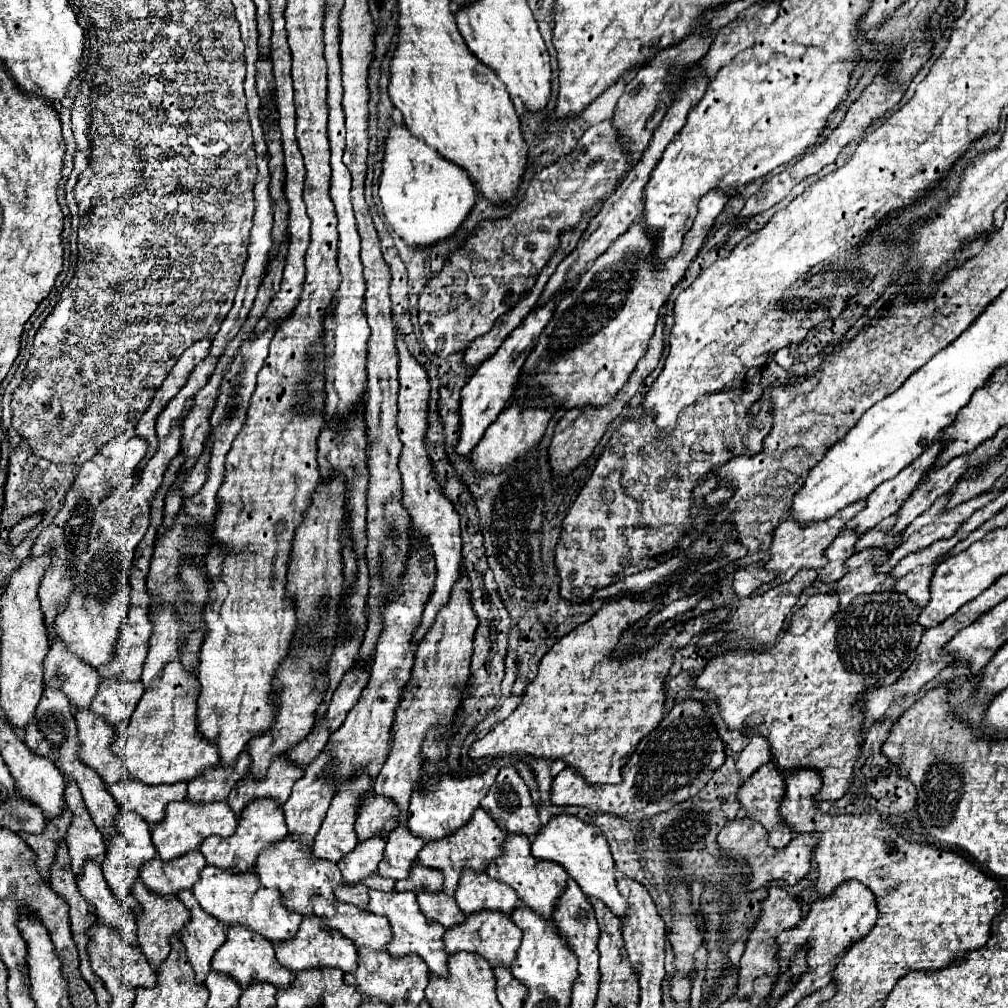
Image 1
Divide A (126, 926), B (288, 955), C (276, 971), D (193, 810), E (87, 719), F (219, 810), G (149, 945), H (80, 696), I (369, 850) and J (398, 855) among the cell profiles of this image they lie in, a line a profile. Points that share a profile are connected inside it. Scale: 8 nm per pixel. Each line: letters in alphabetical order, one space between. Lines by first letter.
A
B
C
D F
E
G
H
I
J

